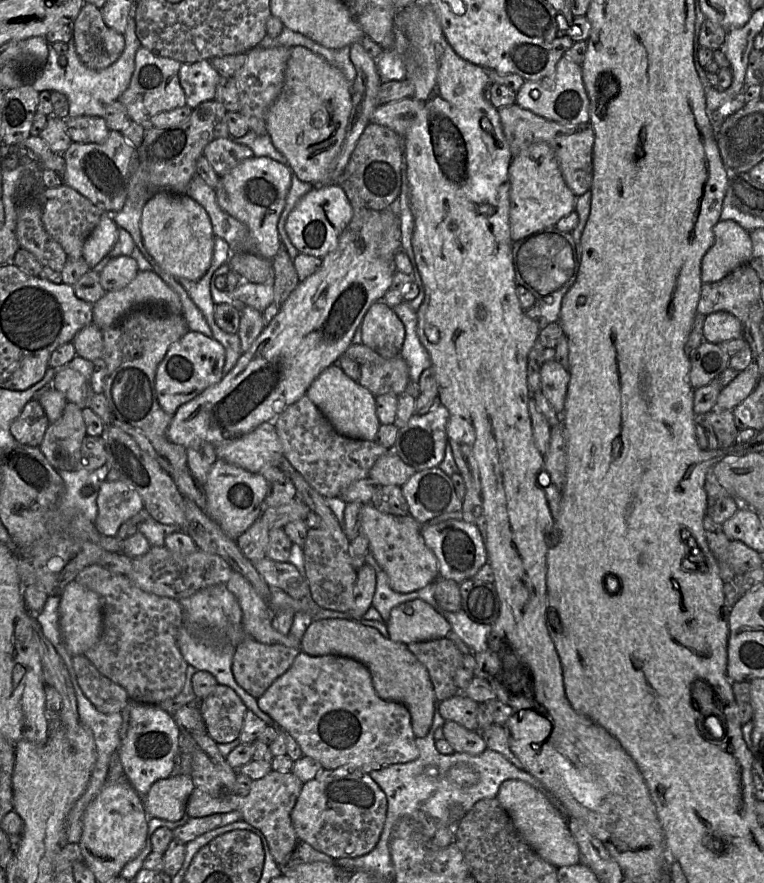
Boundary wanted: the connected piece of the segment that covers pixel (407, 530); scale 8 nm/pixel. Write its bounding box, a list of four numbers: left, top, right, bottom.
[361,503,439,593]

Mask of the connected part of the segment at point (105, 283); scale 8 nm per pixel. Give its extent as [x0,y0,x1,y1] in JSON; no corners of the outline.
[100,256,138,292]

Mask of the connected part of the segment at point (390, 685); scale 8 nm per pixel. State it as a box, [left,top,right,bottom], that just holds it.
[301,619,435,737]

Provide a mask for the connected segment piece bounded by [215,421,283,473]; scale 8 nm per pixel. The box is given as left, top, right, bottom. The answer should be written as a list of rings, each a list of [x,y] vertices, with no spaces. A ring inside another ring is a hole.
[[[263,422],[251,432],[215,446],[217,458],[259,473],[268,463],[283,456],[283,448],[275,425]]]

